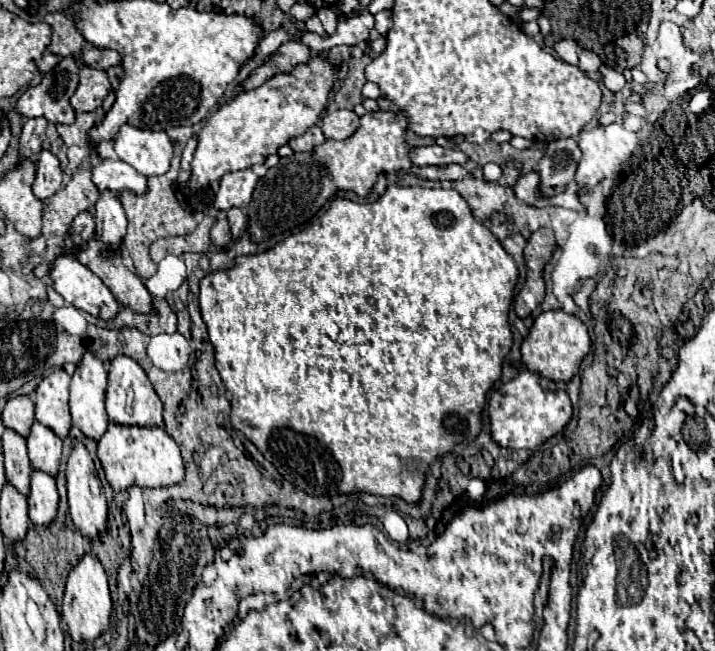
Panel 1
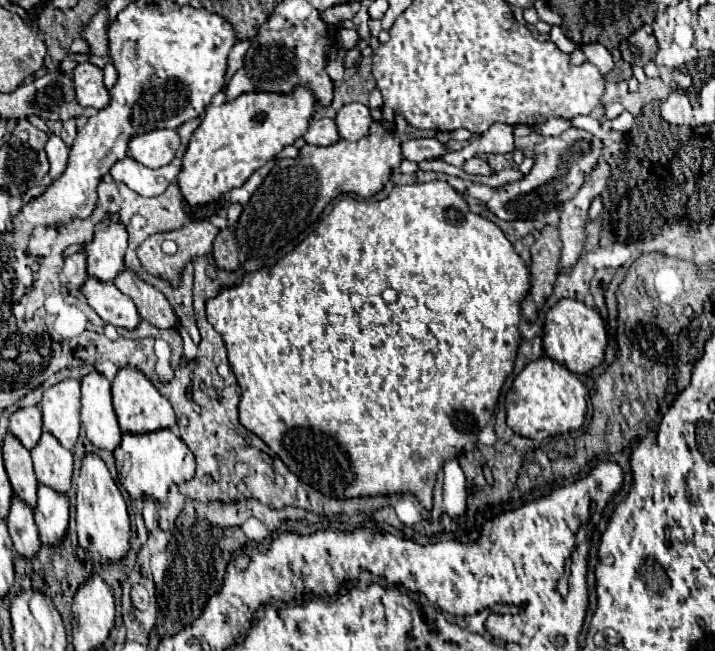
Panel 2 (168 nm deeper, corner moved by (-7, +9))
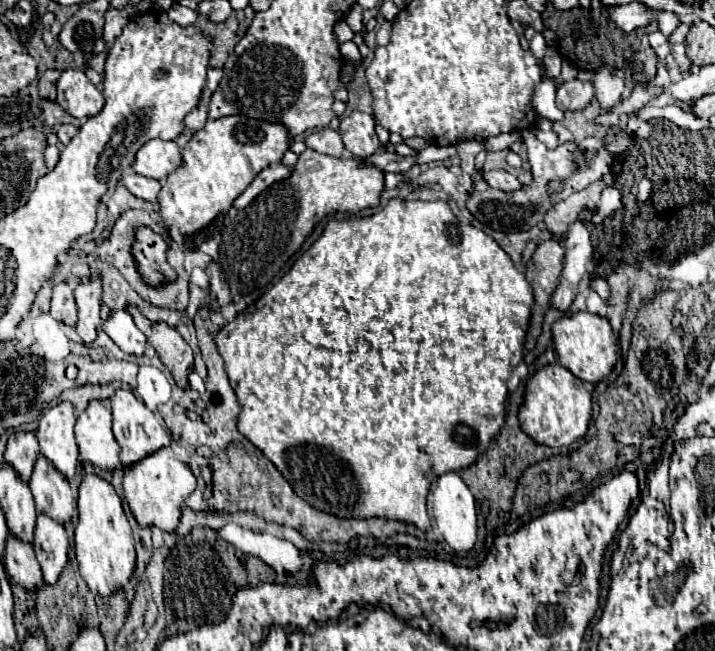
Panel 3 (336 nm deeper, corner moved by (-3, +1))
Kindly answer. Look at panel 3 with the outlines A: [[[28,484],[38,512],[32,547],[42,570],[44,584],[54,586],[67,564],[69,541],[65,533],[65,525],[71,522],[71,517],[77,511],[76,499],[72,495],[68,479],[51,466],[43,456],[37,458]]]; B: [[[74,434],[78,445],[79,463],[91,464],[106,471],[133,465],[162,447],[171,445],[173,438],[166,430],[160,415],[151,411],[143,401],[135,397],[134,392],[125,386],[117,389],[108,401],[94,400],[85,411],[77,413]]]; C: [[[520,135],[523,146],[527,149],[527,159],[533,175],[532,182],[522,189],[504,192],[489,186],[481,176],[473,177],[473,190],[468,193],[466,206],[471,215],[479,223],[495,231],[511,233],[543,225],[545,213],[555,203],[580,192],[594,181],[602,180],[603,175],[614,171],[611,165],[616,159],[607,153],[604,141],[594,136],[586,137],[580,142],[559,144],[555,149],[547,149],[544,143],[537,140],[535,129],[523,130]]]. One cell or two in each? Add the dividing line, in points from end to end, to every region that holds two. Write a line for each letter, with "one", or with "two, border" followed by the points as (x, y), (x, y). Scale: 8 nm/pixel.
A: two, border (38, 513), (43, 512), (64, 526)
B: two, border (107, 401), (111, 411), (111, 432), (119, 448), (118, 458), (121, 467)
C: one

